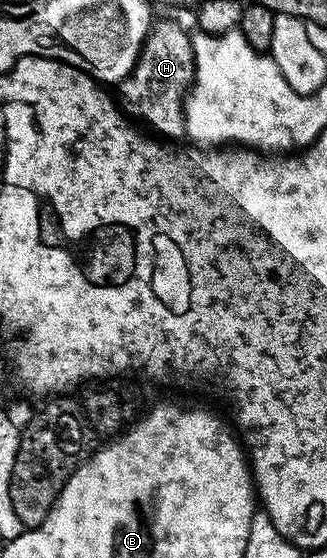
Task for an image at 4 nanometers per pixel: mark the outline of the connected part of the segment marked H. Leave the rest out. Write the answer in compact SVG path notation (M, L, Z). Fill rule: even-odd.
M157 19L148 31L148 37L144 39L134 70L118 85L118 103L125 116L139 122L157 137L167 138L172 142L179 141L176 139L185 135L184 97L192 87L195 72L189 29L184 29L172 20Z

